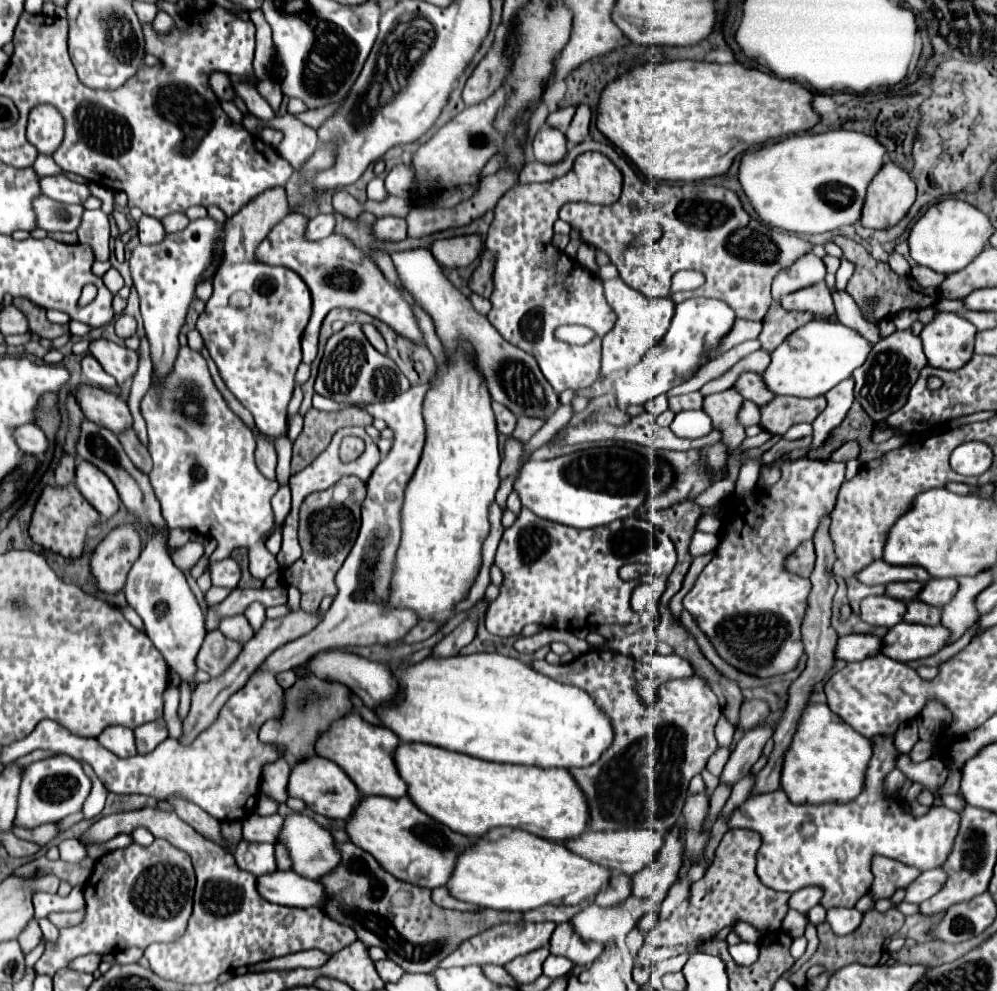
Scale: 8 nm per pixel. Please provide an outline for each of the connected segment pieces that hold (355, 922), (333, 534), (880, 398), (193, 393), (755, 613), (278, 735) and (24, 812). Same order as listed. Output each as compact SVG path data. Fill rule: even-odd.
M336 842L336 848L340 852L340 864L318 880L328 896L328 902L324 902L320 910L334 922L350 926L362 944L382 948L404 972L432 972L460 942L490 926L522 920L520 912L490 908L480 912L456 912L438 908L430 900L430 890L402 882L384 872L368 852L356 848L352 842Z
M356 480L352 486L332 486L324 492L310 494L300 506L300 546L302 556L288 570L282 570L284 584L296 586L302 594L300 606L302 610L314 612L320 606L320 600L326 594L336 594L338 588L334 584L334 576L344 564L350 548L360 530L360 504L366 496L366 484Z
M896 330L894 334L882 338L878 344L872 346L868 360L856 368L854 372L854 398L866 410L866 414L874 420L886 420L890 414L900 410L906 400L912 384L918 380L920 370L928 364L922 352L922 340L912 334L912 330Z
M182 346L174 364L174 370L164 380L164 388L156 394L150 390L142 400L142 416L148 424L148 450L154 460L154 470L150 472L150 484L160 502L162 516L168 528L186 528L208 538L218 540L216 554L210 556L212 562L228 558L234 548L246 547L249 554L249 571L254 578L264 580L278 570L276 556L264 546L264 536L274 528L274 512L270 498L278 490L278 482L272 482L260 474L254 462L256 440L248 426L228 408L222 394L212 382L206 360L200 352L192 352Z
M800 458L796 462L780 462L782 478L768 490L756 490L748 500L734 500L730 512L726 514L726 530L720 530L720 544L712 562L702 570L696 586L684 596L684 608L692 614L698 628L708 636L714 650L722 660L726 660L736 670L756 676L772 678L786 674L798 666L800 656L804 654L804 644L800 638L800 626L804 612L808 608L808 592L812 582L784 570L784 560L794 552L800 542L810 540L814 530L820 526L822 516L830 514L838 490L844 482L846 464L840 462L818 462L810 458Z
M308 674L306 678L296 680L296 684L286 690L282 720L268 720L260 728L260 740L274 742L290 762L296 762L296 760L314 756L316 754L314 742L318 740L320 732L324 732L332 720L348 714L350 710L352 710L352 704L348 700L348 688Z
M56 754L52 758L38 760L24 768L14 824L22 828L36 828L40 824L58 822L66 818L68 814L80 812L90 794L90 788L92 788L92 782L84 774L82 764L76 758L66 756L66 754Z

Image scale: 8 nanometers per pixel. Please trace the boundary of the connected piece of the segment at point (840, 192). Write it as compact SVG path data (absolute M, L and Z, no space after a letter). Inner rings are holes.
M830 130L824 134L792 134L782 138L780 142L742 154L738 182L756 214L766 224L794 234L822 234L860 220L860 208L864 204L866 188L872 176L880 170L880 164L884 164L884 158L886 148L878 140L862 132Z

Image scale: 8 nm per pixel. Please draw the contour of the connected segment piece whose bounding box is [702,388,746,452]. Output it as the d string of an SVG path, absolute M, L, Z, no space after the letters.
M734 388L704 396L702 410L710 416L713 428L722 432L724 446L730 452L736 450L746 438L745 428L738 423L738 411L742 402L744 398Z

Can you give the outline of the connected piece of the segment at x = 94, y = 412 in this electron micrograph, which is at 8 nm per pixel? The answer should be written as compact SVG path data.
M80 384L74 392L78 406L84 416L98 426L112 430L114 434L124 432L124 428L132 426L132 416L128 404L120 400L116 394L110 394L102 388Z

